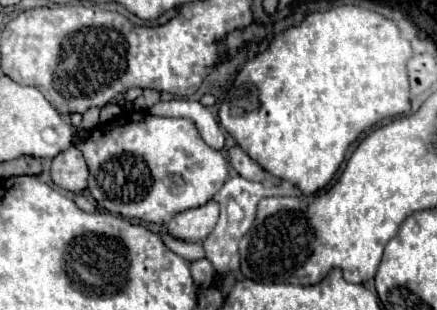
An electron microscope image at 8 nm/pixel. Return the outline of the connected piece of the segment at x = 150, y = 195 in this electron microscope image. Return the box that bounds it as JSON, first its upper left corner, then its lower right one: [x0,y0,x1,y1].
[77,111,229,225]

